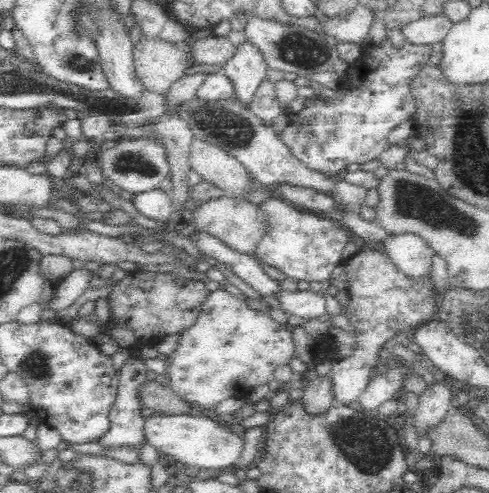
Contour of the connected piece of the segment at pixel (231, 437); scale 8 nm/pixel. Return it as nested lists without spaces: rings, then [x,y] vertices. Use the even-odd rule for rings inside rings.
[[[156,413],[146,420],[144,434],[145,442],[156,447],[163,458],[178,461],[182,466],[227,471],[242,458],[244,452],[243,435],[237,426],[219,425],[208,416],[164,416]]]

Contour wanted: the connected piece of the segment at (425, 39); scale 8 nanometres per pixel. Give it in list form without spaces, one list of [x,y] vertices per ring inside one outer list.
[[[438,11],[408,22],[402,28],[402,32],[406,40],[432,45],[444,40],[453,23],[446,13]]]

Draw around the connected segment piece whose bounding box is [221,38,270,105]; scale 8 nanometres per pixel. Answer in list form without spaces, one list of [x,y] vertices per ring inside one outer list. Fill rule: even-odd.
[[[246,38],[236,44],[232,56],[224,62],[221,70],[231,78],[237,98],[247,105],[252,102],[270,69],[258,44]]]

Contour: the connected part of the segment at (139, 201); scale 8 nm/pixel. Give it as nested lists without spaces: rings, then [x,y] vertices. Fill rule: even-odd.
[[[150,188],[144,192],[132,192],[132,204],[145,218],[166,222],[172,219],[170,192],[162,188]]]

